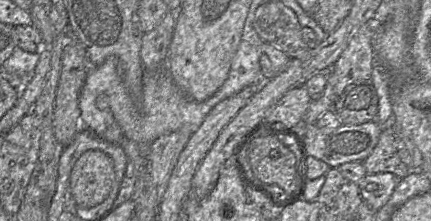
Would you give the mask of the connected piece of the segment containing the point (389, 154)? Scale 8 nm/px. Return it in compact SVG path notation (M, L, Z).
M390 128L383 129L376 147L363 165L367 174L391 173L400 179L412 172L398 156L394 132Z

